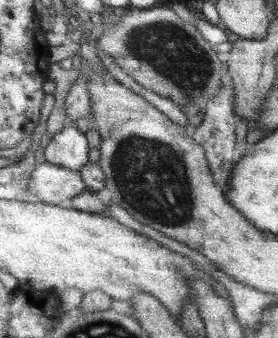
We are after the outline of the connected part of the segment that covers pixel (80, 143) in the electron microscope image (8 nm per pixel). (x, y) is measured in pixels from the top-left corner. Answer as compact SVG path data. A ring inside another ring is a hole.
M67 121L61 131L53 136L43 152L50 163L80 172L89 162L88 136L75 124Z

